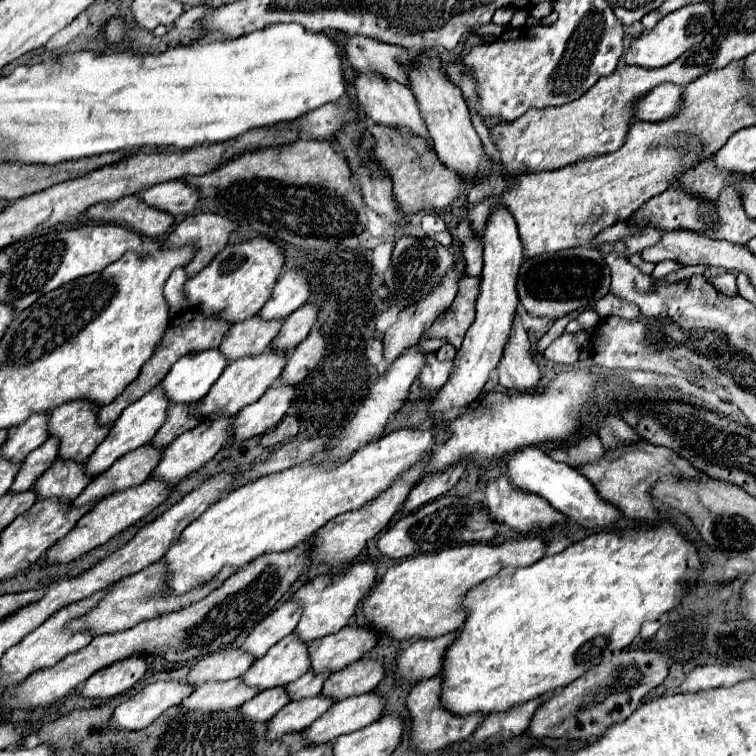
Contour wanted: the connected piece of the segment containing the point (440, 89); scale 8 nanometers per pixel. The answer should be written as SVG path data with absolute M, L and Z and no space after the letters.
M420 50L416 58L418 60L410 66L408 88L412 90L412 94L420 106L420 112L424 114L424 122L428 126L428 134L430 134L436 154L448 168L454 168L460 174L476 176L478 170L480 170L480 174L484 174L484 166L490 166L490 162L484 158L486 154L484 154L482 142L472 126L462 90L452 86L452 82L448 82L448 78L444 78L444 66L440 66L442 60L438 58L438 54L434 50Z

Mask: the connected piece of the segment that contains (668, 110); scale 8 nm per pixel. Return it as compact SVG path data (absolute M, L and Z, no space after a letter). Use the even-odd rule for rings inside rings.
M660 84L652 88L646 96L638 98L634 104L634 120L648 120L648 122L660 122L664 118L670 118L682 102L680 86L676 84Z

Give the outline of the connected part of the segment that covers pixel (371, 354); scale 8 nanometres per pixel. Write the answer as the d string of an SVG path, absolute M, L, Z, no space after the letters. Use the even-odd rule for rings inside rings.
M368 340L366 342L366 356L372 366L384 366L384 348L380 340Z

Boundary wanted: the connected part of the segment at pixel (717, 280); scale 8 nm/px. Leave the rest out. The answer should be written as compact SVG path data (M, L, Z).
M726 273L710 278L710 282L716 286L717 290L728 296L732 297L739 295L736 285L736 276L732 273Z

